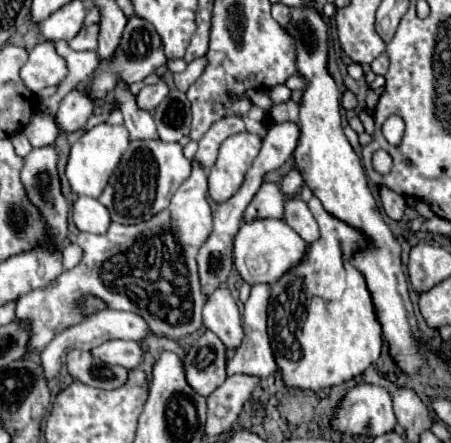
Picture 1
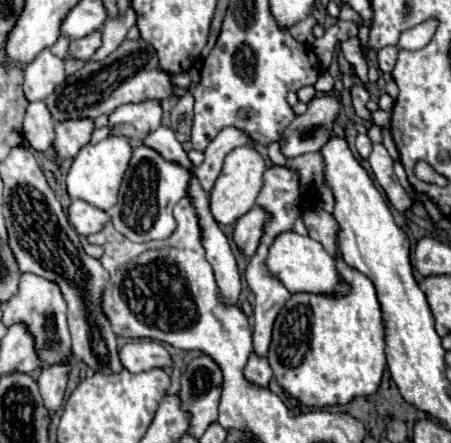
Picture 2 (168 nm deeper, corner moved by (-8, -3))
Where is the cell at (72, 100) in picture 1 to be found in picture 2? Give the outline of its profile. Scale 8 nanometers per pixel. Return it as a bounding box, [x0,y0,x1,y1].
[54,120,94,158]

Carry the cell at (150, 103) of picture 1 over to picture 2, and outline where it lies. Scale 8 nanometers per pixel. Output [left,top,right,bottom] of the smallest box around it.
[108,100,162,148]

